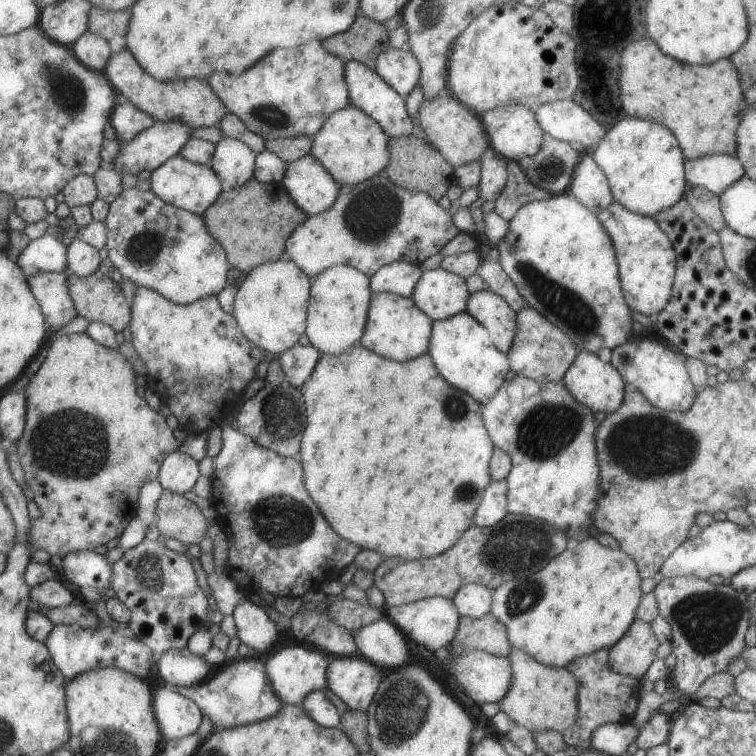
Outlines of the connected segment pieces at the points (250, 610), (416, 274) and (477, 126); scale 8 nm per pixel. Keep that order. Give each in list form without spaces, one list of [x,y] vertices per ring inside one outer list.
[[[246,599],[236,606],[231,615],[237,626],[238,638],[260,654],[268,652],[278,642],[280,631],[263,606]]]
[[[394,261],[379,268],[369,279],[373,292],[412,297],[422,276],[420,265]]]
[[[450,92],[435,99],[426,99],[419,112],[419,126],[427,136],[428,142],[440,151],[440,154],[454,167],[480,161],[490,154],[489,136],[485,131],[481,117],[472,112]]]

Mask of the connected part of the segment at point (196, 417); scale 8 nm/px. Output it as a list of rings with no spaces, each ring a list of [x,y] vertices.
[[[138,287],[138,290],[135,292],[135,297],[131,308],[131,321],[129,326],[133,334],[132,343],[134,348],[137,350],[137,353],[149,370],[146,375],[146,388],[152,389],[153,392],[161,398],[161,402],[168,406],[171,410],[171,414],[174,414],[174,416],[176,416],[178,419],[179,428],[188,434],[206,432],[212,430],[214,427],[218,427],[223,419],[225,419],[236,407],[236,405],[239,404],[244,398],[246,386],[250,384],[251,380],[254,380],[254,378],[257,377],[256,373],[259,364],[262,364],[264,361],[268,361],[270,363],[275,358],[278,358],[278,356],[273,355],[267,350],[261,349],[259,346],[256,346],[249,341],[249,338],[243,333],[243,330],[237,323],[235,316],[233,314],[224,312],[224,309],[222,308],[222,305],[220,304],[220,301],[216,295],[198,299],[196,302],[190,303],[189,305],[179,305],[178,303],[164,298],[164,296],[157,293],[155,290],[146,287]]]

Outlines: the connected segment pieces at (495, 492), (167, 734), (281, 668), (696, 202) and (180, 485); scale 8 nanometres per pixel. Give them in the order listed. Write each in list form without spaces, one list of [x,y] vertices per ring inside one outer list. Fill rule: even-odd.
[[[507,480],[492,481],[484,491],[474,520],[477,527],[491,527],[507,514]]]
[[[168,686],[156,688],[153,707],[164,742],[194,734],[204,718],[196,702]]]
[[[286,646],[265,660],[266,674],[271,688],[283,705],[303,706],[303,700],[312,691],[325,690],[327,686],[326,671],[330,659],[324,652],[310,646]]]
[[[689,186],[684,197],[694,212],[716,232],[727,227],[721,209],[721,198],[717,194],[702,187]]]
[[[174,451],[162,462],[158,480],[164,489],[185,493],[200,478],[198,461],[182,451]]]

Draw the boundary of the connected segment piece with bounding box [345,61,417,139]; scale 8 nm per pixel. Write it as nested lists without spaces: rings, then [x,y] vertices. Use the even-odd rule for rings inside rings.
[[[345,61],[345,79],[349,88],[351,104],[370,115],[389,136],[412,137],[416,134],[416,124],[408,115],[405,97],[397,93],[375,70],[356,61]]]

